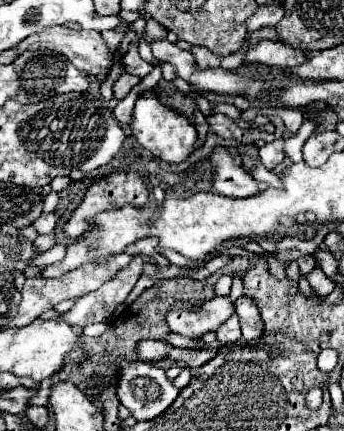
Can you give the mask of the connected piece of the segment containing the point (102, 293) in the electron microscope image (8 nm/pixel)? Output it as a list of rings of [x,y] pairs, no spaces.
[[[144,254],[134,256],[126,268],[122,268],[114,278],[110,278],[98,290],[82,296],[72,306],[72,310],[66,312],[60,320],[68,322],[70,326],[80,326],[80,328],[94,322],[104,322],[126,300],[136,280],[140,278],[144,264],[156,264],[156,262]]]

